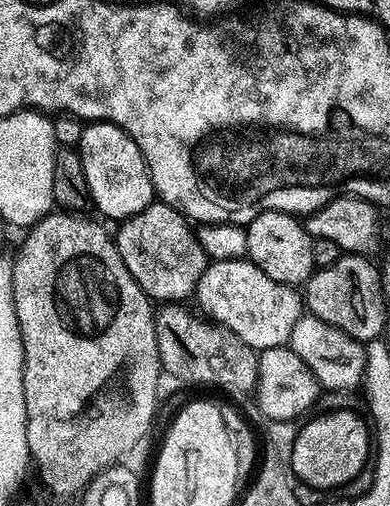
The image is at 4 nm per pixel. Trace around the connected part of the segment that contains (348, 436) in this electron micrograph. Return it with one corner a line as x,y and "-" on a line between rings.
326,412
323,416
313,416
298,429
298,437
292,446
291,470
309,488
341,489
343,484
351,482
362,468
367,467
372,456
371,429
367,421
362,421
354,412

